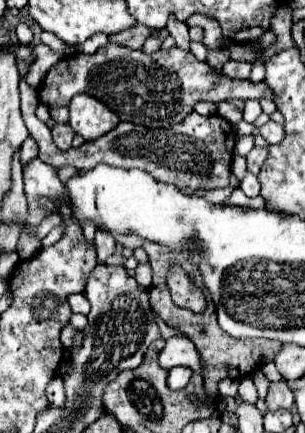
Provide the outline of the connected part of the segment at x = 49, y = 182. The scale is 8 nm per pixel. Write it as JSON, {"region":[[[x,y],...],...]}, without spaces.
{"region":[[[34,159],[24,167],[24,193],[28,199],[28,217],[26,223],[30,227],[38,227],[44,215],[44,207],[40,207],[40,199],[56,199],[60,191],[64,191],[64,183],[58,179],[58,173],[52,165],[42,163],[40,159]]]}

